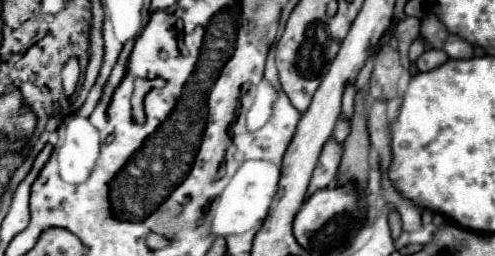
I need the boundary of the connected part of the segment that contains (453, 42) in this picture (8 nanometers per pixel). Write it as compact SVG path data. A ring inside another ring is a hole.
M449 35L445 45L443 45L443 51L451 57L451 59L469 59L473 57L473 45L467 43L465 39L461 39L459 35Z

